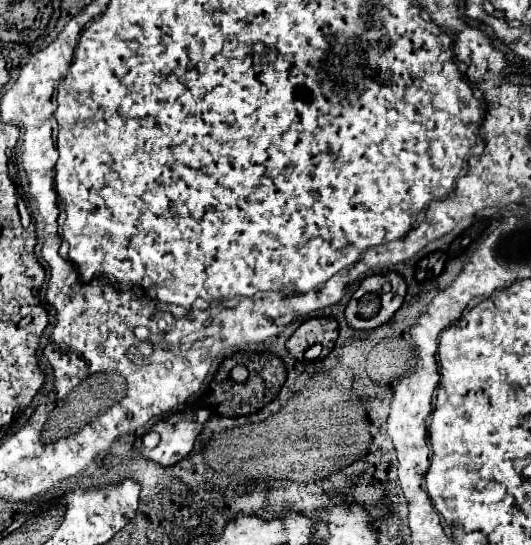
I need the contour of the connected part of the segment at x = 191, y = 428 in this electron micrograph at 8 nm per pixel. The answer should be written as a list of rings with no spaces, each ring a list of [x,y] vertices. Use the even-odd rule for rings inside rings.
[[[186,410],[176,412],[164,422],[158,422],[152,430],[160,434],[160,444],[152,450],[136,446],[136,452],[160,466],[174,466],[192,452],[194,440],[208,420],[208,410]]]

